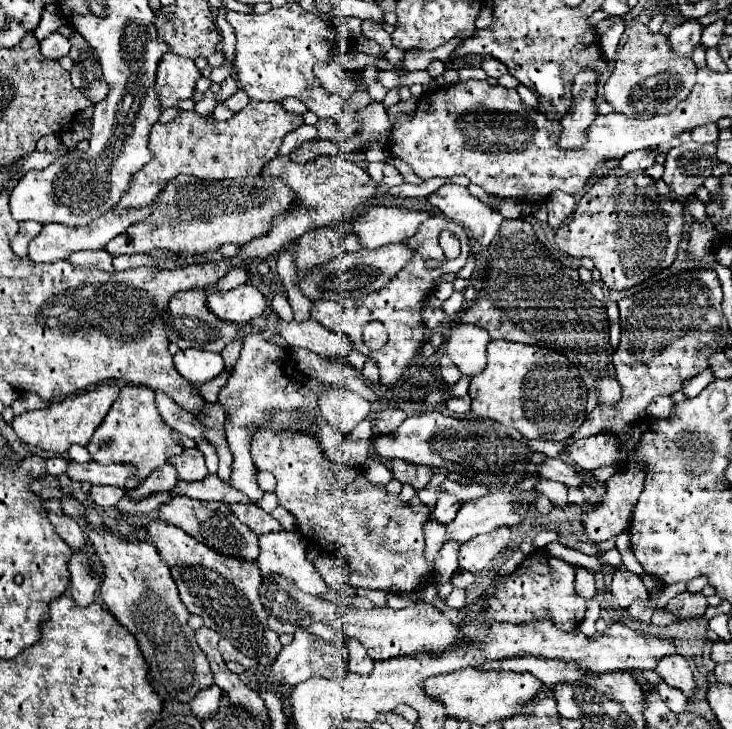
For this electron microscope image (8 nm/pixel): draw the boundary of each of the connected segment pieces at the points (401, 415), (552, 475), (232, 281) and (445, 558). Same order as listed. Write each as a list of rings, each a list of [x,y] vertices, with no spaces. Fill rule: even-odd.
[[[386,409],[378,415],[378,419],[375,421],[375,425],[379,428],[379,431],[392,432],[406,419],[406,413],[402,409]]]
[[[546,457],[546,461],[540,463],[538,473],[540,473],[542,477],[546,477],[546,479],[560,481],[560,483],[564,483],[564,485],[568,485],[568,487],[582,487],[582,485],[586,485],[586,475],[574,471],[572,465],[564,463],[564,461],[558,459],[558,457],[556,457],[556,459]]]
[[[238,267],[238,269],[232,269],[214,289],[208,289],[206,293],[214,293],[214,291],[228,291],[228,289],[234,289],[234,287],[238,287],[238,285],[242,285],[242,283],[246,283],[250,279],[250,273],[248,273],[248,269],[242,269],[242,267]]]
[[[448,541],[448,543],[444,543],[442,549],[438,551],[436,561],[434,561],[434,563],[436,563],[434,569],[436,569],[436,581],[438,581],[438,583],[450,581],[450,577],[452,577],[454,571],[458,569],[458,549],[460,549],[460,545]]]

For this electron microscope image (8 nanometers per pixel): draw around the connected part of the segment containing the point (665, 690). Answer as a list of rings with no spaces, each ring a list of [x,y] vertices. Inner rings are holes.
[[[666,683],[658,685],[658,691],[660,691],[660,697],[662,697],[662,701],[668,705],[668,709],[670,709],[670,711],[684,713],[686,699],[684,699],[684,693],[682,693],[682,691],[676,691],[674,687],[668,687]]]

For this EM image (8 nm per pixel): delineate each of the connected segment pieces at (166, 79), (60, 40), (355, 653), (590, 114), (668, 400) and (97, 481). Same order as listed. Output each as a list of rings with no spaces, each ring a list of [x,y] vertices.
[[[166,53],[156,73],[156,93],[160,109],[178,107],[180,101],[192,99],[196,81],[202,77],[200,69],[192,59],[184,59],[176,53]]]
[[[54,31],[54,33],[50,33],[46,39],[40,41],[40,51],[44,53],[44,57],[60,59],[60,57],[68,55],[68,51],[70,51],[70,41],[68,41],[62,33]]]
[[[348,639],[348,649],[350,649],[348,669],[352,673],[370,673],[374,661],[368,655],[368,649],[362,643],[358,643],[358,639]]]
[[[580,71],[572,85],[572,107],[562,117],[562,133],[560,147],[572,151],[582,147],[588,127],[596,119],[596,89],[600,83],[600,75],[596,71]]]
[[[656,397],[648,405],[648,415],[652,419],[656,419],[656,417],[668,417],[668,415],[672,415],[672,407],[674,407],[672,397]]]
[[[68,463],[68,477],[76,481],[88,481],[90,485],[116,485],[124,487],[132,479],[132,467],[120,467],[118,463],[100,465],[100,463]]]

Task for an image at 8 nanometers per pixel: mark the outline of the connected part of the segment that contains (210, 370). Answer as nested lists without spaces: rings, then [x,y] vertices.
[[[182,349],[174,355],[176,371],[190,381],[192,385],[214,379],[224,371],[224,361],[220,353],[200,351],[200,349]]]

